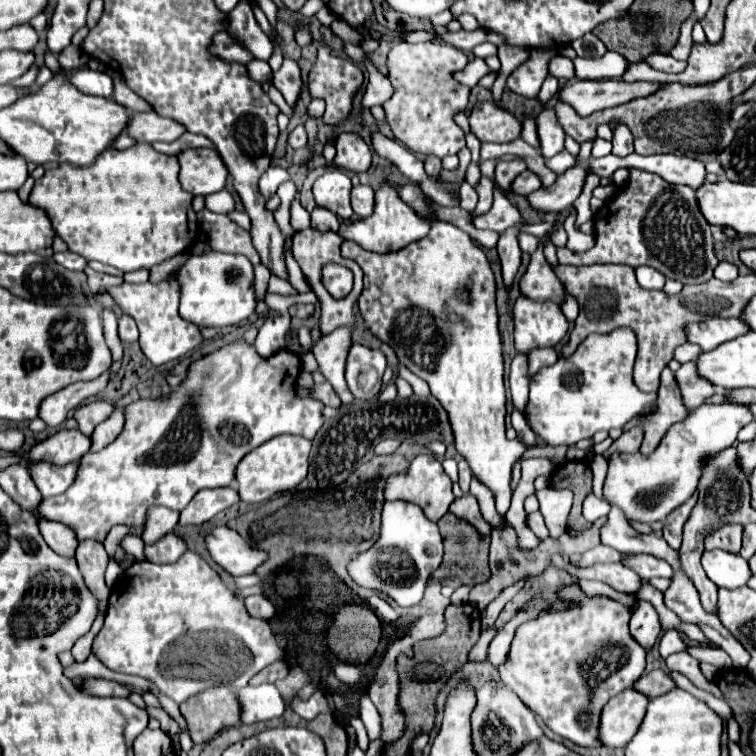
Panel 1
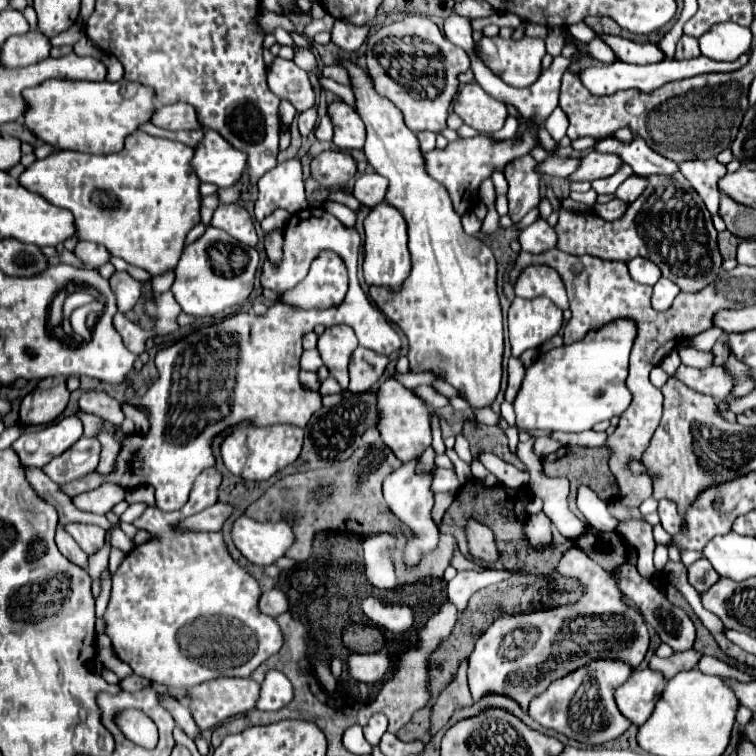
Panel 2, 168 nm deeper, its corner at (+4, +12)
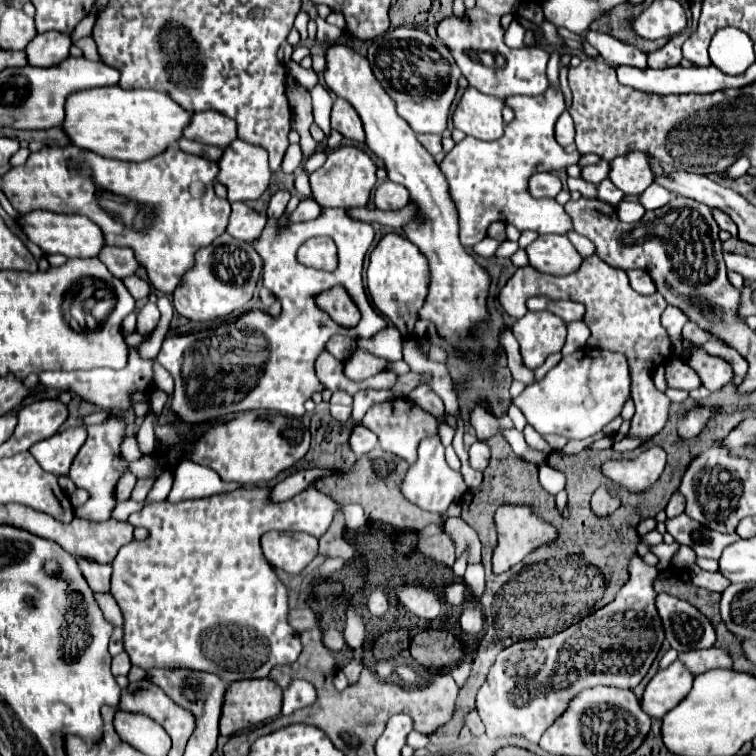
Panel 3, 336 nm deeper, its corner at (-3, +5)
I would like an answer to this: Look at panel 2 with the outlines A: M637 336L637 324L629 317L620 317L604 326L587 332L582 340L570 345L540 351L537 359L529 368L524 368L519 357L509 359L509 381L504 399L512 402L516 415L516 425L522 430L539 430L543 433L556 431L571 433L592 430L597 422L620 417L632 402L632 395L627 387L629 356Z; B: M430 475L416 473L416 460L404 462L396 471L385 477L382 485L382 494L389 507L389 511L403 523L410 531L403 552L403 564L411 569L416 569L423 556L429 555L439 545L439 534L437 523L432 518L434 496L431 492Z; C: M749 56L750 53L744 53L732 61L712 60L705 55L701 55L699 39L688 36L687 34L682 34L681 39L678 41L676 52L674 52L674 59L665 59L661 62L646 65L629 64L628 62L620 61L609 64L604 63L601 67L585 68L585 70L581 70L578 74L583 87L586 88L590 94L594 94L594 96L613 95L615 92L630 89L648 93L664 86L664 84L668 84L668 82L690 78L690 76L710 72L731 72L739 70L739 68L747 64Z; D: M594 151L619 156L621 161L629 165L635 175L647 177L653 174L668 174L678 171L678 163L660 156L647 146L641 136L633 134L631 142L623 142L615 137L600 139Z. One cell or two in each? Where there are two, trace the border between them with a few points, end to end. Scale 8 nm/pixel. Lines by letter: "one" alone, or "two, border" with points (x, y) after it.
A: two, border (526, 369), (520, 387), (512, 402)
B: one
C: two, border (701, 55), (687, 58), (674, 59)
D: one

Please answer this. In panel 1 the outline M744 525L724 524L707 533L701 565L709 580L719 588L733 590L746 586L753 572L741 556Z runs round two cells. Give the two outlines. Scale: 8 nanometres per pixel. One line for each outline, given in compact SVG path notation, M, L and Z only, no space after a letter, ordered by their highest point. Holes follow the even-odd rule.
M724 524L707 533L704 539L704 551L723 549L726 552L740 553L744 525Z
M723 549L704 551L701 565L709 580L719 588L741 588L753 576L748 560L741 553L726 552Z

